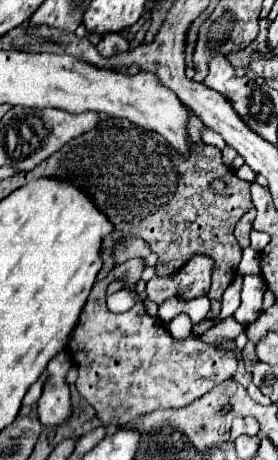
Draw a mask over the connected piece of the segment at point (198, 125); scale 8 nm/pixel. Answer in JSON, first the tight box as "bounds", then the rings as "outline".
{"bounds":[188,114,206,144],"outline":[[[192,114],[190,116],[190,122],[188,122],[188,134],[190,134],[190,138],[194,140],[194,142],[198,142],[200,140],[200,144],[204,144],[204,140],[202,140],[202,130],[204,130],[206,126]]]}

